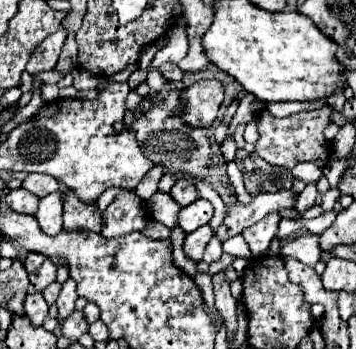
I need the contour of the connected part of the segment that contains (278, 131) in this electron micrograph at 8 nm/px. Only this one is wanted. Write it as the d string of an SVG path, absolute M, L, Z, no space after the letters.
M326 105L322 109L296 113L296 115L278 119L278 117L272 117L268 109L262 109L256 117L258 133L260 133L260 139L256 141L256 149L254 149L256 155L260 155L264 161L272 165L282 165L286 169L292 169L298 161L310 161L310 163L316 163L318 167L324 167L328 163L330 147L322 131L330 123L330 113L332 113L332 108Z

